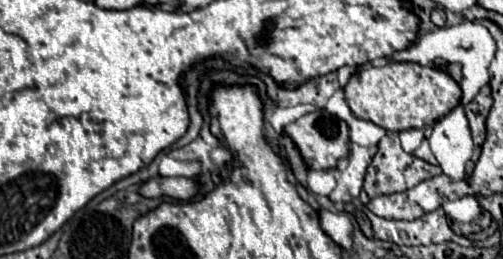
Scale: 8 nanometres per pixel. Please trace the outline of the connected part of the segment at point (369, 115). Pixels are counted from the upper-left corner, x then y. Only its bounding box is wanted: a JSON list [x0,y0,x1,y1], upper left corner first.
[343,62,461,132]

